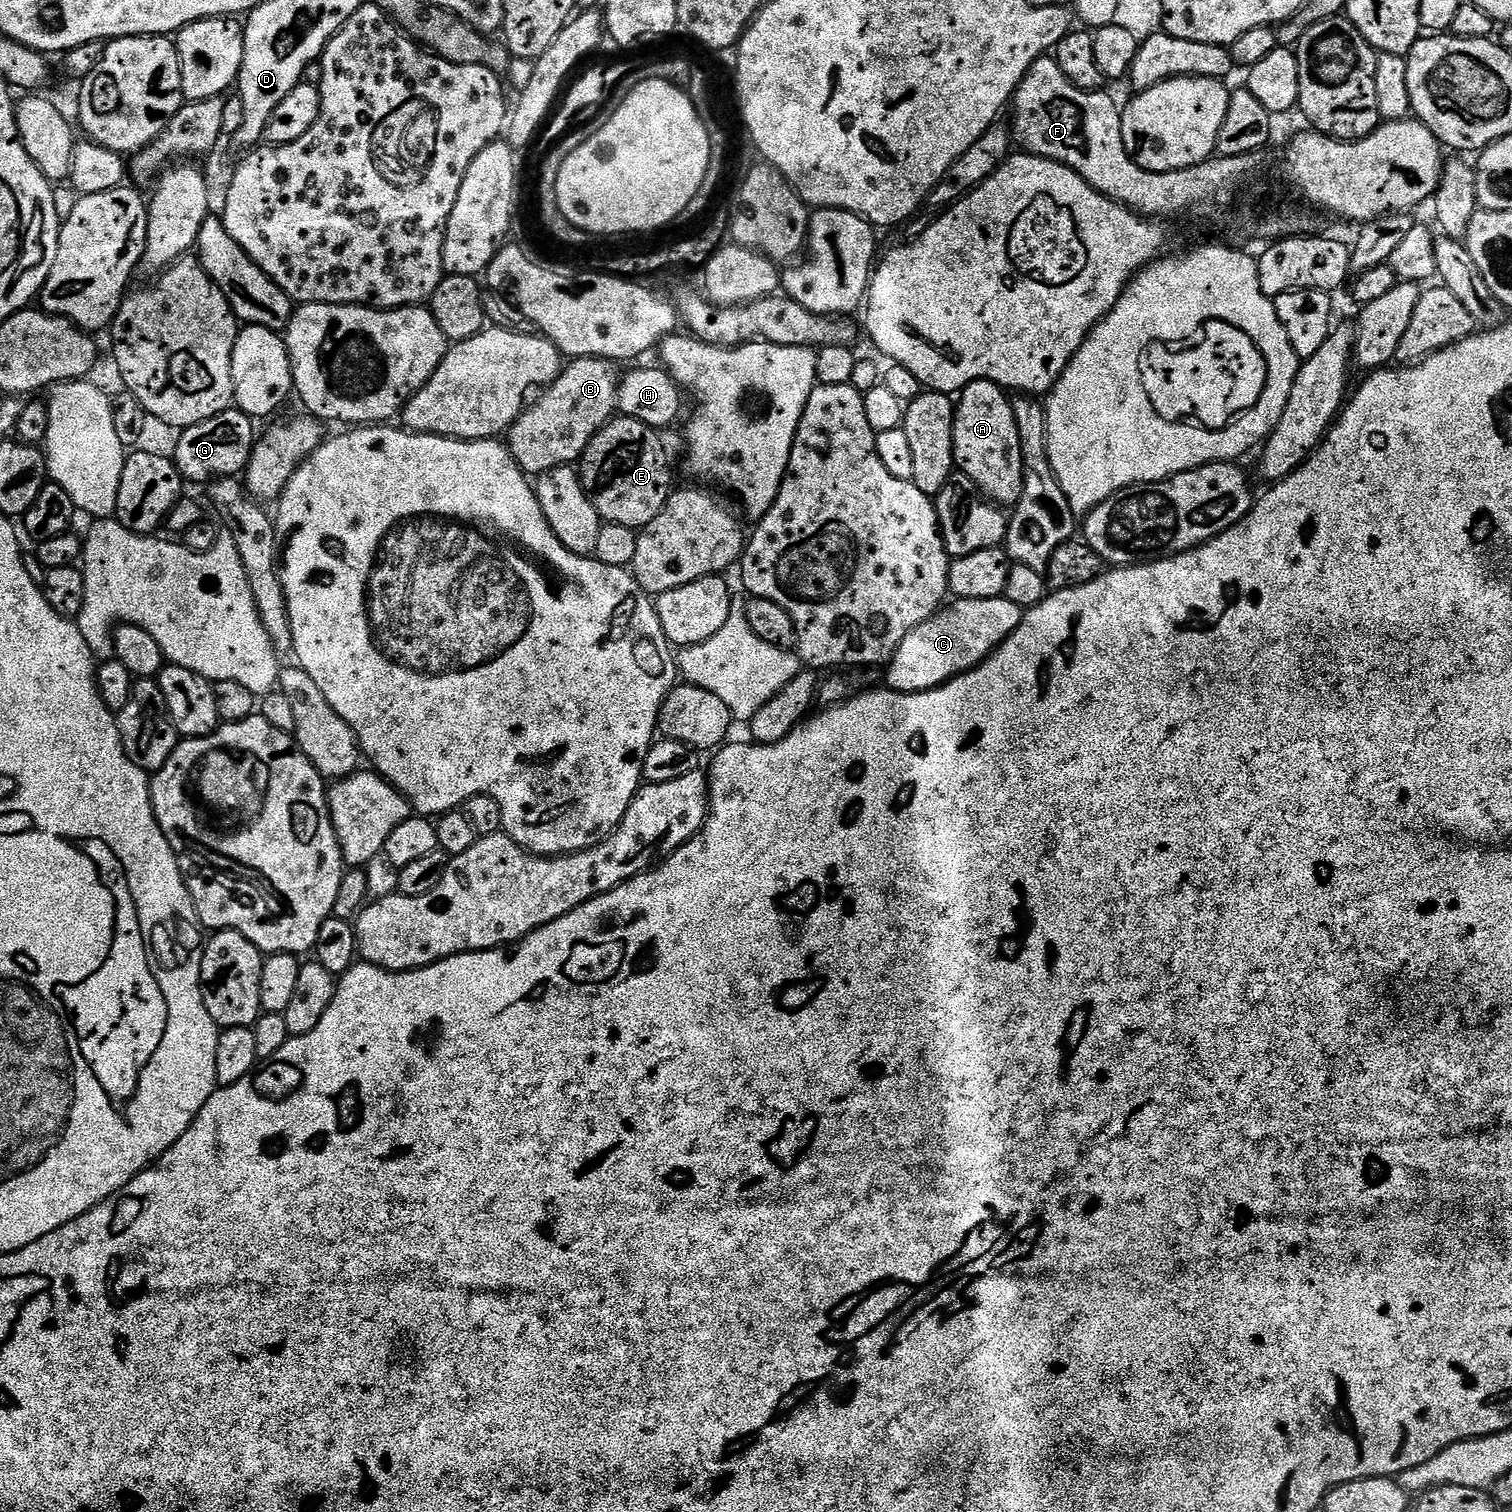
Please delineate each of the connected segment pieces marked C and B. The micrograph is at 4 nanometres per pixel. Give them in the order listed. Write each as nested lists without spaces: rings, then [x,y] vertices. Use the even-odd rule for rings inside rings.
[[[986,598],[985,600],[958,600],[953,599],[947,606],[941,607],[926,622],[914,626],[906,638],[898,646],[898,650],[886,665],[883,683],[894,692],[925,692],[931,688],[937,688],[968,672],[971,668],[977,668],[980,663],[999,646],[1002,641],[1020,625],[1022,610],[1014,602],[998,598]]]
[[[581,356],[563,365],[559,378],[547,385],[539,393],[536,401],[525,407],[518,419],[506,433],[506,447],[516,460],[516,464],[529,477],[541,476],[546,470],[554,470],[565,466],[572,466],[584,455],[586,446],[602,430],[609,420],[613,419],[618,408],[620,382],[622,372],[613,361],[597,360],[594,356]]]

